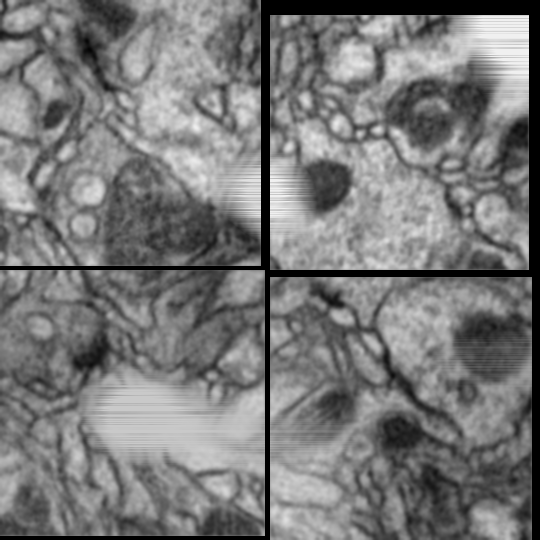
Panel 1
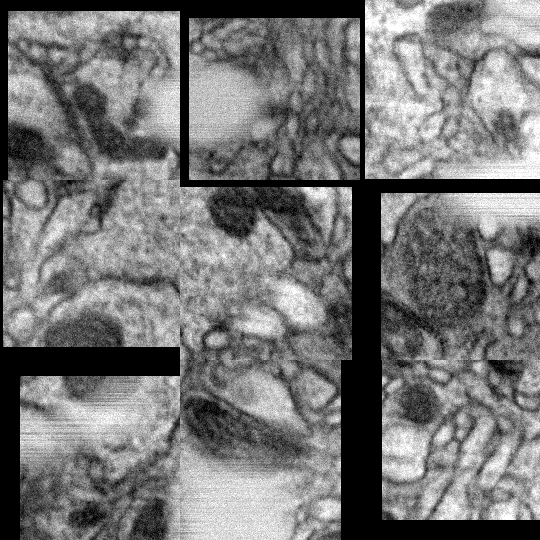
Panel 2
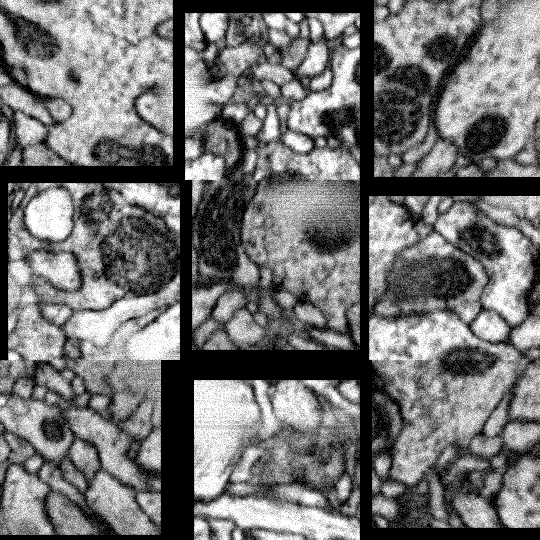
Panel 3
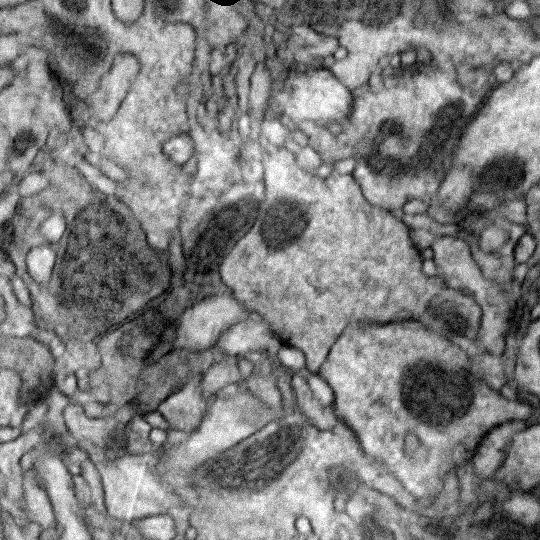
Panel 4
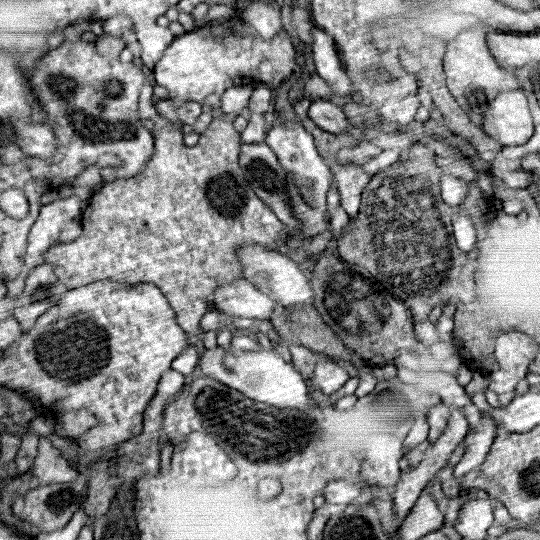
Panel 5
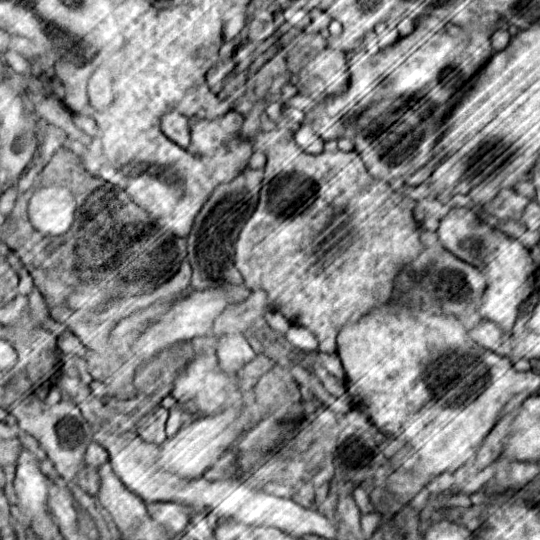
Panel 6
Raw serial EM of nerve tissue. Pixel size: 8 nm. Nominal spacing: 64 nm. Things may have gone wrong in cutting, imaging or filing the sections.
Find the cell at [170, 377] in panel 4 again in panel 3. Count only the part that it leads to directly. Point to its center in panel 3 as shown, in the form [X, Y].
[129, 379]

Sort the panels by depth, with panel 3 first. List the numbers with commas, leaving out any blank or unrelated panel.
3, 6, 1, 4, 2, 5

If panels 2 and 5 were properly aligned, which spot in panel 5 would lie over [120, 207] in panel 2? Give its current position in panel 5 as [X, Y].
[102, 213]

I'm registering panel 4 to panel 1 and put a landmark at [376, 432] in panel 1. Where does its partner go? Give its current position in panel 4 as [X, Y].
[317, 476]

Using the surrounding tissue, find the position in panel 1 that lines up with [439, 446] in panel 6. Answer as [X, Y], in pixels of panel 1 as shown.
[479, 422]

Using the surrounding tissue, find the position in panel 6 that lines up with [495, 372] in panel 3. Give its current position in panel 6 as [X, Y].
[480, 410]

